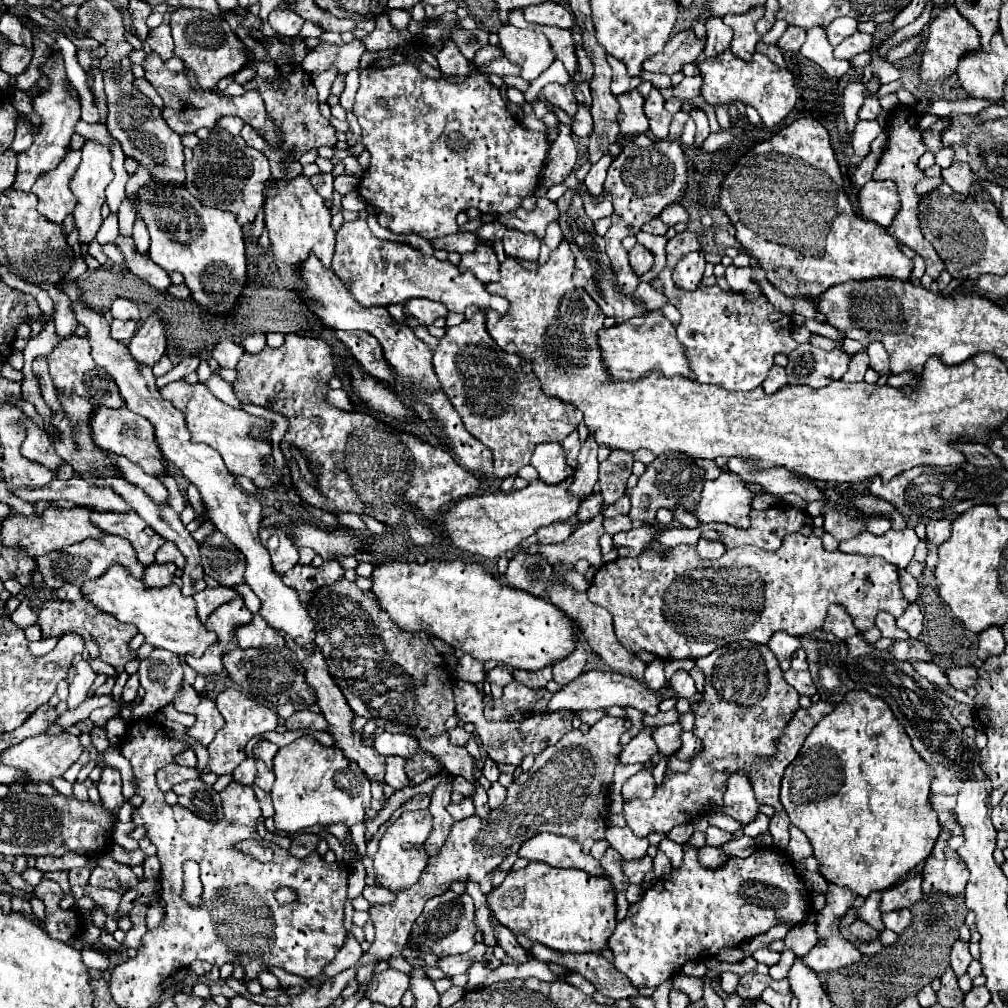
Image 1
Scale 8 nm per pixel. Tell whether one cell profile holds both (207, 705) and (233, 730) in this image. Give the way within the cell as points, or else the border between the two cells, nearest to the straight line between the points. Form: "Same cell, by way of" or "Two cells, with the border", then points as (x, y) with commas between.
Two cells, with the border (207, 747), (215, 739), (215, 734), (225, 725), (225, 719), (223, 718), (223, 716), (221, 716), (219, 710), (217, 710), (214, 699)

